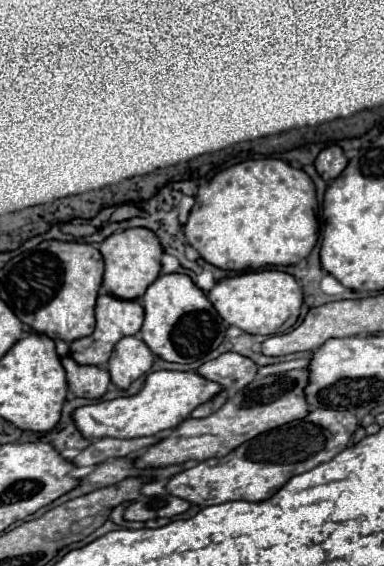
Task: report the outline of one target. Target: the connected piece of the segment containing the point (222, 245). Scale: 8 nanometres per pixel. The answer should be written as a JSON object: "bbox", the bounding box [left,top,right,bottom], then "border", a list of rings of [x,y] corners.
{"bbox":[184,159,318,273],"border":[[[258,159],[244,161],[226,171],[220,171],[210,185],[200,187],[196,205],[190,211],[184,233],[188,243],[200,253],[204,261],[224,271],[246,273],[266,267],[296,265],[310,255],[318,241],[316,223],[316,189],[312,179],[302,171],[294,169],[280,159]]]}

